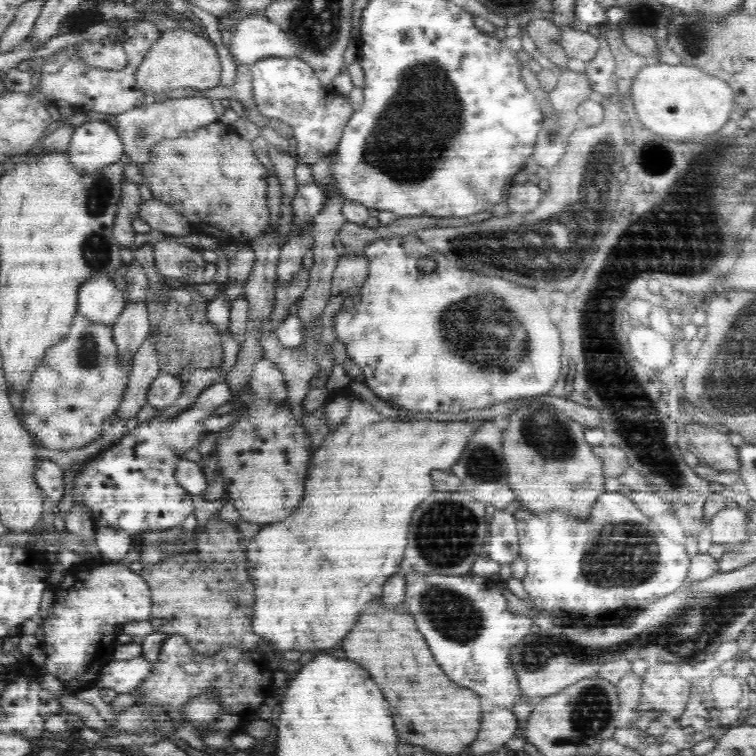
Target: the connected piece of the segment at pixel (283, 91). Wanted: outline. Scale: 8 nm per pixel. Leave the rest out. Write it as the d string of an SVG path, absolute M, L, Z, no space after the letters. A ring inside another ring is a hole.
M266 57L266 58L262 58L262 60L258 60L258 62L254 62L254 65L250 66L250 70L251 70L251 76L253 79L253 96L254 96L254 101L256 101L257 104L257 109L258 111L264 115L265 117L267 117L268 119L278 119L281 120L282 122L285 122L286 124L289 124L291 126L291 128L294 131L294 137L297 140L297 151L298 151L298 158L300 159L300 161L302 161L303 164L306 165L312 165L312 164L316 164L316 162L318 162L318 160L322 160L322 158L326 158L326 156L330 156L330 154L337 154L337 146L339 144L339 140L342 136L344 127L346 126L347 122L350 120L350 117L353 115L352 114L352 106L350 106L350 104L348 104L348 102L346 102L346 118L320 118L320 116L322 116L322 114L324 114L324 116L326 116L326 114L328 114L328 106L326 106L326 100L328 100L328 98L334 98L334 96L332 96L332 94L328 94L328 92L326 92L326 90L324 90L324 88L322 88L322 84L320 83L320 80L316 77L316 73L314 72L314 69L312 69L312 67L310 65L308 65L306 62L303 62L301 60L301 58L295 57L295 58L281 58L281 57ZM312 108L320 108L320 112L318 112L318 114L320 114L320 116L318 116L318 118L312 118L312 114L314 114L314 112L312 112Z

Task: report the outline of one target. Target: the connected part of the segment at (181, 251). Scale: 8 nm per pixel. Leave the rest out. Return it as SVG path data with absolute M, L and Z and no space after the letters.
M168 236L153 244L157 271L166 277L184 279L188 285L196 284L206 290L213 288L218 276L216 263L206 262L200 250L182 245L176 239Z

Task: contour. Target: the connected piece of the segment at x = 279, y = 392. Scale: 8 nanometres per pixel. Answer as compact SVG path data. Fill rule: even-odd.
M260 359L252 369L249 378L250 390L262 398L286 398L287 388L282 371L268 359Z

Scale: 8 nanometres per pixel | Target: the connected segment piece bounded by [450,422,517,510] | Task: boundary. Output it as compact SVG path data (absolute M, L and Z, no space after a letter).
M486 422L486 426L482 426L482 430L478 430L478 434L474 433L470 438L461 457L450 467L450 471L460 478L463 490L476 502L505 510L517 499L508 484L508 469L503 457L502 436L502 430L496 424Z

